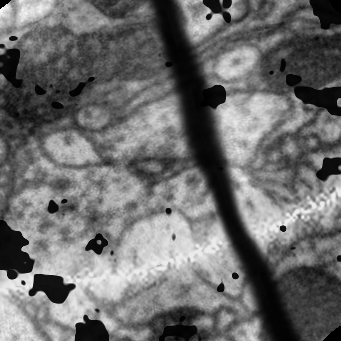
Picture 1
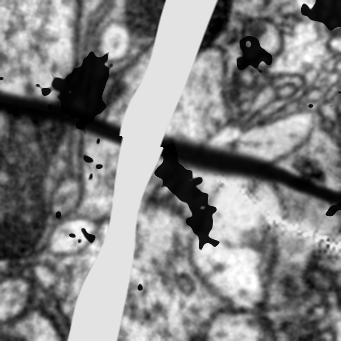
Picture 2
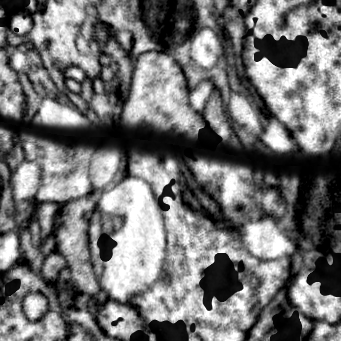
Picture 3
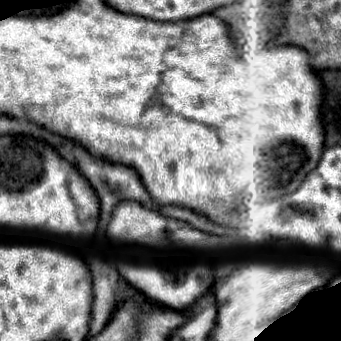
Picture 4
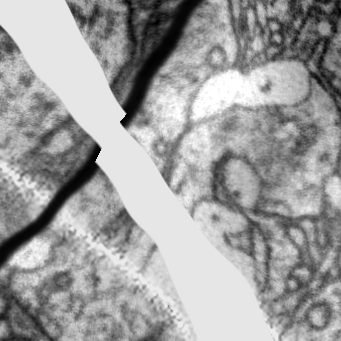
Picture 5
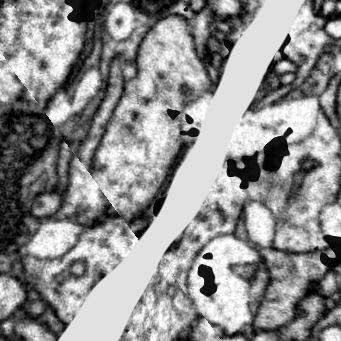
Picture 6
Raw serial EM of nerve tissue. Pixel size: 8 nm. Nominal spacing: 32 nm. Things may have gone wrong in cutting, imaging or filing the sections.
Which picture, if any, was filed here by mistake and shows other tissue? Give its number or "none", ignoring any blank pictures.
4

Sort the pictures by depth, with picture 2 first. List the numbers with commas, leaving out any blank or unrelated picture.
2, 1, 6, 3, 5

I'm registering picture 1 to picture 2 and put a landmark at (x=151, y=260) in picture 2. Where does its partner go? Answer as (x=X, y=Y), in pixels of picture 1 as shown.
(x=97, y=197)

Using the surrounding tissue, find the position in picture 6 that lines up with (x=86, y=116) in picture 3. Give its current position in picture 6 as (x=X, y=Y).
(x=273, y=101)

